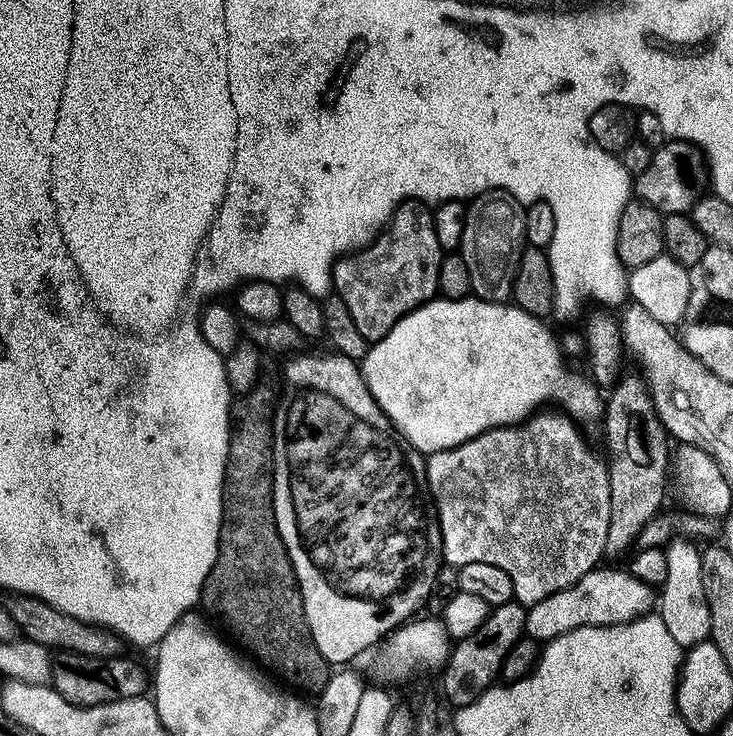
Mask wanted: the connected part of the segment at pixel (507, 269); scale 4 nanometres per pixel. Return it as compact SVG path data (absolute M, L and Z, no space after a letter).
M491 188L488 192L483 192L480 196L473 196L468 204L466 214L466 230L462 233L458 254L466 262L470 270L470 282L472 283L471 295L477 300L502 304L512 300L514 290L514 278L516 277L516 267L520 264L520 254L526 247L524 235L526 234L526 218L524 213L525 205L514 198L504 188Z

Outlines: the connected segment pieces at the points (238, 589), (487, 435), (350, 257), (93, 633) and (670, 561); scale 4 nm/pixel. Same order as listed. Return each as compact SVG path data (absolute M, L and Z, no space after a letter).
M267 382L243 393L232 405L220 545L214 566L204 579L199 603L202 608L204 604L203 611L225 633L232 632L231 639L249 657L257 656L252 658L261 665L268 664L269 673L277 672L285 685L293 684L288 686L301 688L296 689L301 693L319 694L328 681L330 666L318 654L318 646L310 634L300 583L274 518L272 442L277 411L278 392L276 396L275 386Z
M541 410L523 420L521 424L490 428L464 444L443 448L441 452L433 452L427 457L424 466L428 479L427 491L434 505L434 514L440 519L443 563L448 566L459 566L470 562L490 562L490 566L501 567L502 570L506 570L506 574L510 574L513 597L519 604L525 606L542 602L542 598L550 598L550 594L558 594L558 590L566 590L572 584L576 584L578 578L582 578L597 567L605 559L606 530L610 530L610 478L605 457L588 448L583 434L580 433L581 425L571 416L560 410L548 411Z
M406 200L395 212L392 219L384 225L379 236L371 244L345 254L332 267L332 286L334 294L346 302L346 310L350 310L350 318L354 318L354 326L362 333L362 338L368 340L369 345L378 343L406 314L421 308L429 300L437 299L438 266L442 250L438 246L438 234L434 234L433 209L418 200Z
M12 594L3 601L2 607L8 611L10 618L17 626L19 635L25 640L40 643L49 650L60 652L77 652L87 656L107 656L116 658L121 655L122 641L114 632L107 628L97 628L95 624L87 624L84 620L74 618L70 614L62 614L59 608L39 600L36 596Z
M676 538L667 545L666 582L658 592L658 615L666 622L666 630L678 642L681 650L703 644L712 635L710 602L706 598L706 586L702 586L701 549L691 539Z

